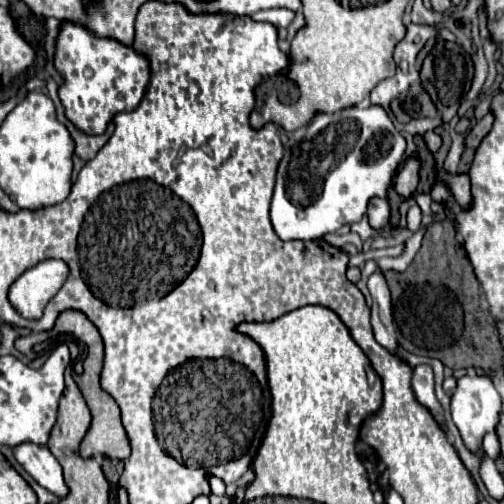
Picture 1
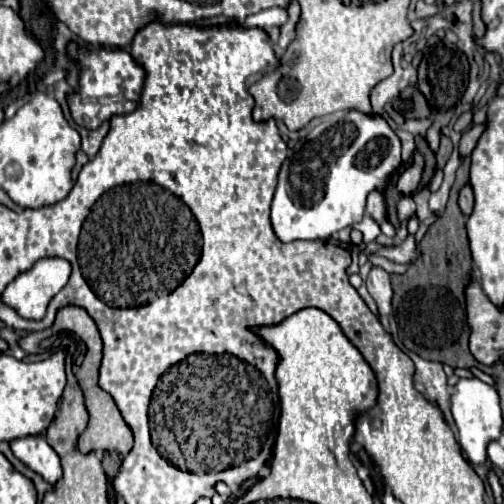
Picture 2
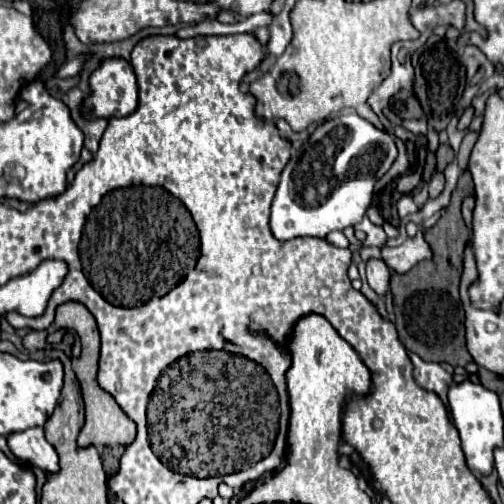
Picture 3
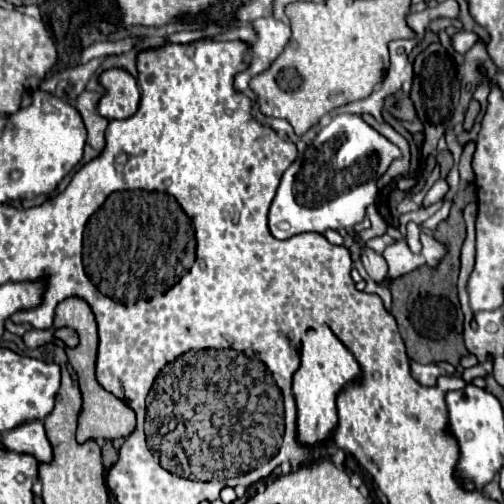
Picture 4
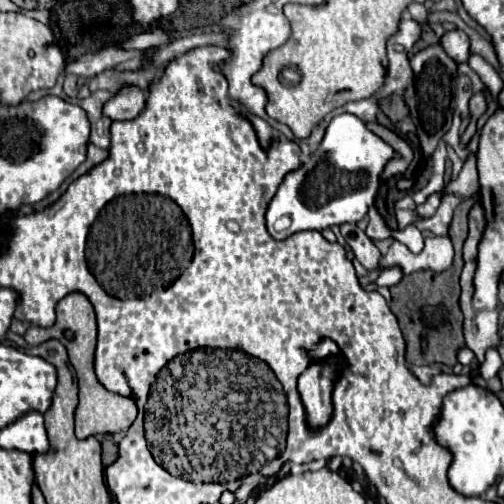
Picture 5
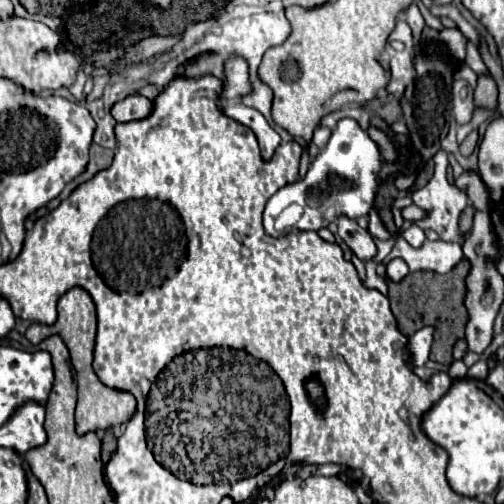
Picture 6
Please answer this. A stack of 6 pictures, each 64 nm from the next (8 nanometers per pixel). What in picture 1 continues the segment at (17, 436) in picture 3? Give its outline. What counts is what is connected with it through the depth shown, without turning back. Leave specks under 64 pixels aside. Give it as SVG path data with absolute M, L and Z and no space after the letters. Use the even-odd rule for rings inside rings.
M22 442L14 446L14 458L46 490L54 492L58 498L64 498L68 494L66 482L62 478L62 466L58 464L56 456L48 450L48 446Z

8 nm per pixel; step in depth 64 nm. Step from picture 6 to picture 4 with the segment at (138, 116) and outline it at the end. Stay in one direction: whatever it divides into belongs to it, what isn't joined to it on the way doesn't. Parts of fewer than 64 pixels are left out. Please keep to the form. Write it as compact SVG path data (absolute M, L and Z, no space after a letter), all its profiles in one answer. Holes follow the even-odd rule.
M106 70L100 74L100 84L106 88L98 104L98 112L108 120L122 120L136 114L140 106L138 82L126 70Z

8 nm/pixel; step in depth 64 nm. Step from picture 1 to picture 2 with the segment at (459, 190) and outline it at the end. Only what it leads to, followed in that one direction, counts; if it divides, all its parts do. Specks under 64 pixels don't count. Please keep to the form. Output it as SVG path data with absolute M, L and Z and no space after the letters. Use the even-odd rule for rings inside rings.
M464 186L464 188L460 190L458 202L460 202L462 214L464 214L464 216L470 216L470 214L472 214L472 206L474 206L474 194L472 194L472 188L470 188L470 186Z

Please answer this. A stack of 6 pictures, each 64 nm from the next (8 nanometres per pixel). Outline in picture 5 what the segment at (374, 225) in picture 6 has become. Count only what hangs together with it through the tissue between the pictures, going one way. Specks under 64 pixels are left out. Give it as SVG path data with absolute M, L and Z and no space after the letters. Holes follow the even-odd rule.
M369 209L367 216L369 217L369 223L366 228L366 234L372 238L372 240L382 240L382 238L390 238L390 228L388 228L386 222L377 209Z

